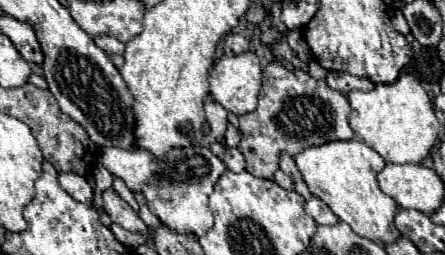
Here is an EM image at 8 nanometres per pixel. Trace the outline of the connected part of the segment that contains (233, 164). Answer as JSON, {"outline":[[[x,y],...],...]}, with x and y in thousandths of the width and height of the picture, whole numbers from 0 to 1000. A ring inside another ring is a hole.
{"outline":[[[510,576],[501,639],[506,639],[506,655],[510,655],[515,671],[524,671],[524,678],[542,678],[542,671],[551,671],[551,624],[546,624],[546,608],[542,608],[537,584]]]}

